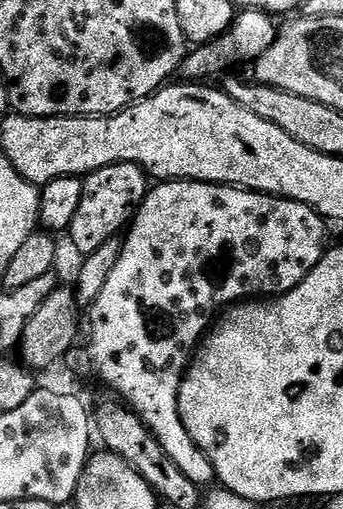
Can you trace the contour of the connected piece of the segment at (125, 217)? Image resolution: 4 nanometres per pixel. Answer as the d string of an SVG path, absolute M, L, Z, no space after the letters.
M114 163L86 176L83 179L81 205L77 205L77 213L69 228L71 243L79 250L78 254L84 256L93 253L93 249L101 249L105 241L116 238L135 218L148 190L147 172L132 163Z

